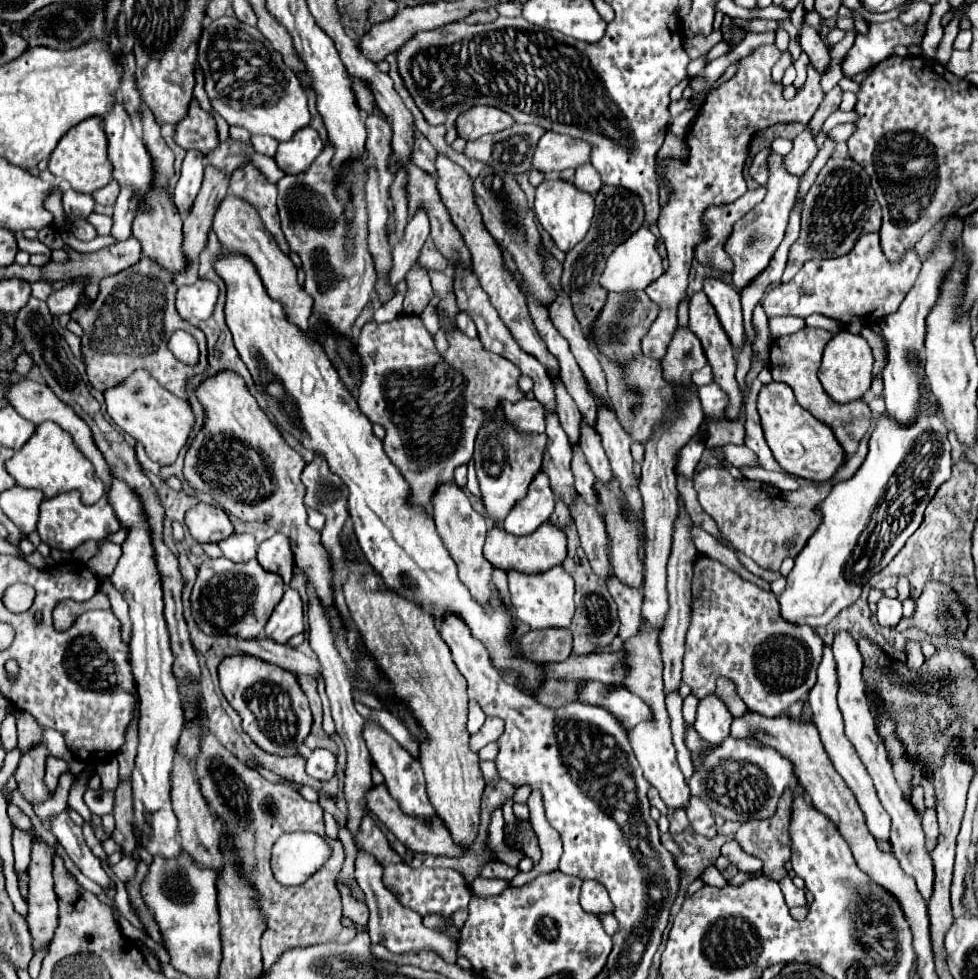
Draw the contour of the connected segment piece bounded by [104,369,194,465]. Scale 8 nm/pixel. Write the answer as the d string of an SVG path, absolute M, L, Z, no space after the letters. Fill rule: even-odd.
M146 369L134 371L120 385L104 391L104 399L112 421L122 427L134 441L142 443L146 455L152 461L156 461L158 465L172 465L176 461L194 425L194 415L188 401L164 389Z

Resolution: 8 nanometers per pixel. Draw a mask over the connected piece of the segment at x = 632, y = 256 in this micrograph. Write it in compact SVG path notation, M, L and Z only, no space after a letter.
M640 227L630 239L620 243L612 251L612 255L606 259L606 267L600 275L600 287L604 287L606 291L616 291L616 293L638 291L638 289L646 289L662 273L664 269L662 269L662 257L656 251L656 237L652 235L648 227Z

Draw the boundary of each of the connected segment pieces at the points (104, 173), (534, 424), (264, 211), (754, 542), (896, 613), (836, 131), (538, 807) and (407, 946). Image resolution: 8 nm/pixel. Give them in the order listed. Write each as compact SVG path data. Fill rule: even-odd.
M90 117L76 127L72 127L56 145L56 149L50 155L48 169L52 175L64 179L70 183L72 189L80 193L92 195L94 191L106 187L106 183L112 179L112 165L108 161L108 143L102 129L102 117Z
M500 399L504 421L510 423L518 433L522 435L540 435L544 433L544 411L540 411L538 401L520 399L516 403L510 403L506 399Z
M246 161L232 173L232 183L230 191L234 195L240 195L242 199L248 199L256 211L260 213L266 229L272 233L276 239L278 247L290 255L290 247L284 239L284 233L280 229L280 219L278 219L278 209L276 209L276 185L270 183L258 167L254 167L252 161Z
M714 465L714 467L706 467L700 473L694 475L694 489L698 491L698 499L702 509L718 523L722 535L742 553L746 553L750 559L754 559L762 569L768 571L778 571L782 561L786 557L798 557L798 553L802 551L802 547L806 545L806 541L810 539L810 535L818 529L820 521L822 521L822 513L816 511L816 507L826 499L826 495L832 489L832 483L822 483L822 485L804 485L796 491L778 491L776 487L762 483L762 481L750 481L746 477L732 477L726 469ZM766 543L774 543L774 551L772 553L764 553L764 545Z
M882 597L878 601L878 623L882 627L894 627L898 625L898 621L902 619L902 603L898 599L888 599L888 597Z
M852 123L836 125L832 131L828 131L828 133L826 133L826 137L828 137L828 139L832 139L832 141L836 141L836 143L840 143L840 141L846 141L846 139L850 137L852 129L854 129L854 125L852 125Z
M532 791L528 797L528 807L530 807L530 823L532 829L538 837L540 849L542 849L542 859L540 863L528 871L526 875L516 875L510 881L510 887L522 887L526 885L534 875L544 873L544 871L554 871L558 867L558 859L562 855L562 847L560 847L560 835L550 827L550 823L544 817L544 805L542 805L542 797L538 791Z
M358 851L356 881L362 887L362 891L366 893L366 905L370 909L368 931L370 931L372 943L380 943L388 951L394 951L394 953L404 953L404 951L412 951L412 949L434 949L446 963L456 963L456 951L454 951L456 941L452 941L448 935L440 935L440 931L424 927L422 917L416 911L400 905L400 901L392 895L392 891L388 891L384 887L382 875L384 875L382 865L368 851Z

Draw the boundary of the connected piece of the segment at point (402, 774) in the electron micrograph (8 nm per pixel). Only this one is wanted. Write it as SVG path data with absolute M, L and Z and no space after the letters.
M376 721L364 723L362 737L366 741L366 747L368 747L372 759L374 759L374 765L386 779L390 795L400 803L402 811L406 811L408 815L414 815L414 817L434 817L436 811L432 811L432 805L426 795L426 783L424 783L420 761L414 759L402 745L398 745L398 741L394 737L390 737Z

